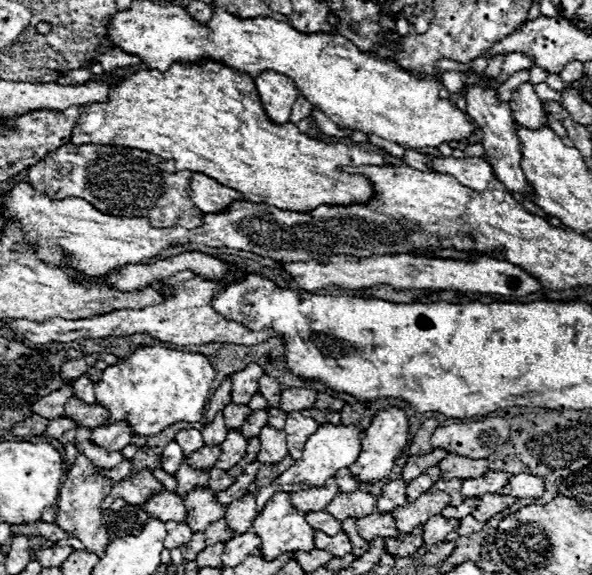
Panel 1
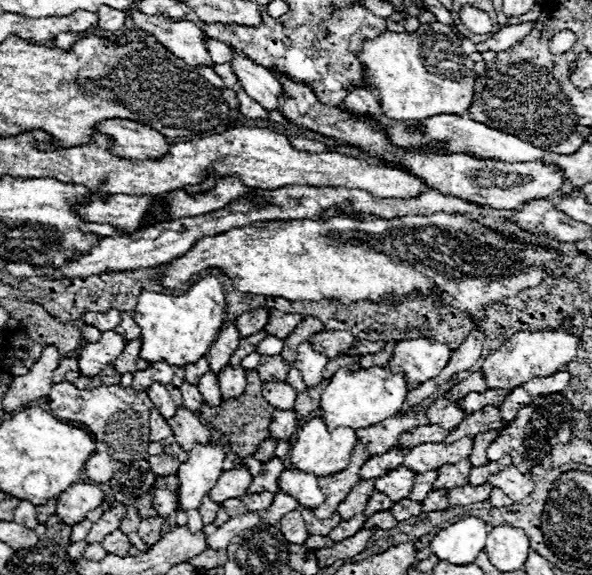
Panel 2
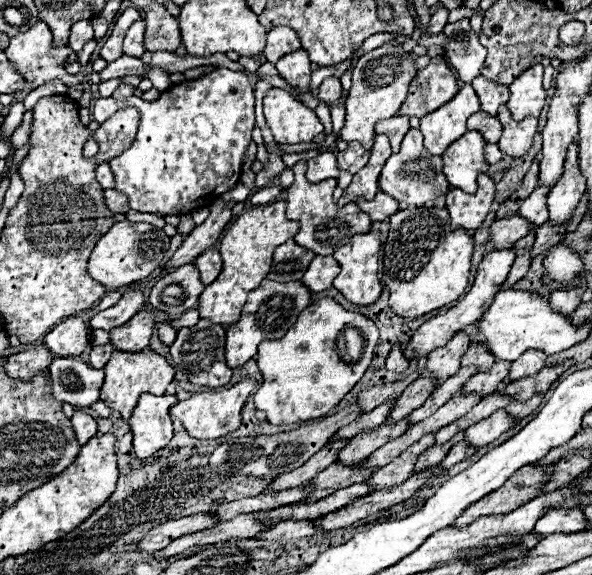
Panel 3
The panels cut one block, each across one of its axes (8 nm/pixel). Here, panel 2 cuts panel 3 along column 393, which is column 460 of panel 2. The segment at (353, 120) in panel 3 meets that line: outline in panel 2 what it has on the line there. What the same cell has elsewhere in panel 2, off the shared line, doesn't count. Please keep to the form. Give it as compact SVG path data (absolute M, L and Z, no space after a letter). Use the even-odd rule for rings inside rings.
M440 22L420 24L412 34L384 32L376 40L366 40L358 58L368 66L366 82L380 94L384 114L392 120L420 120L440 114L466 116L474 100L476 72L460 44L450 26Z

